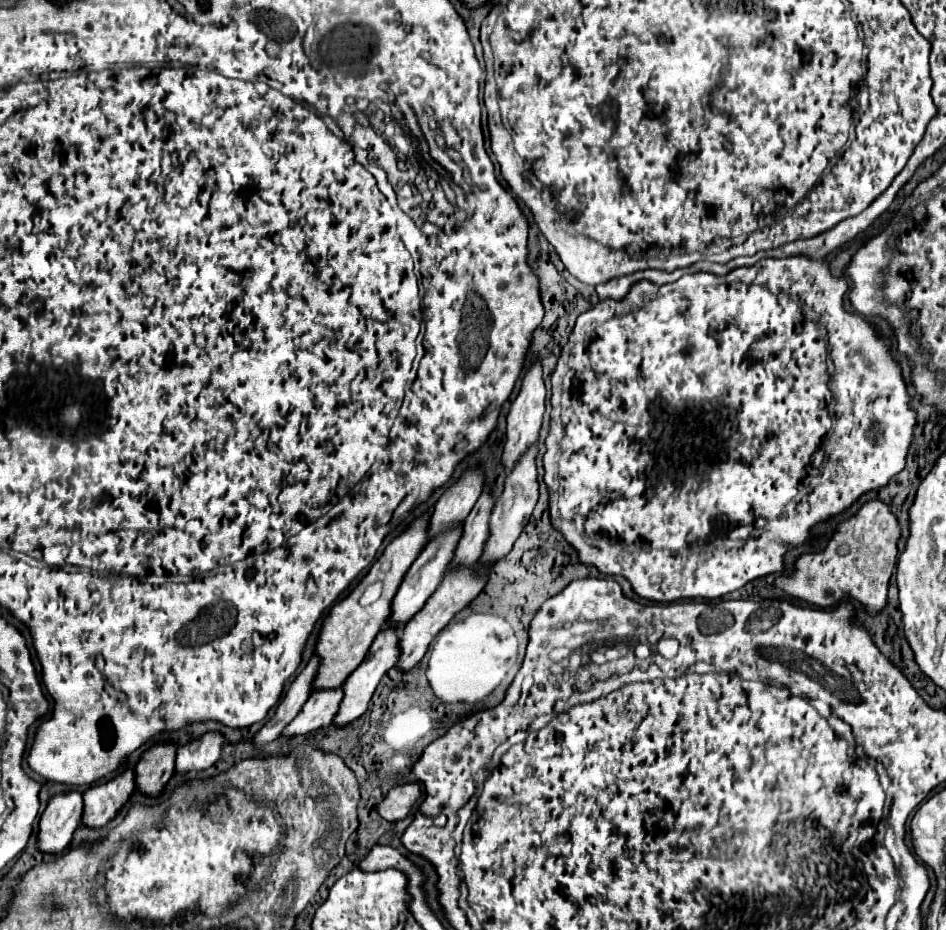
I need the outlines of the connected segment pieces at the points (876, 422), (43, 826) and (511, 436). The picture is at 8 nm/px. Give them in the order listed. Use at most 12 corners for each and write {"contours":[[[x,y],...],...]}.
{"contours":[[[804,256],[634,284],[552,374],[550,520],[720,598],[904,468]],[[80,792],[48,800],[38,848],[62,852],[82,820]],[[534,360],[510,406],[502,462],[506,474],[538,440],[546,388]]]}

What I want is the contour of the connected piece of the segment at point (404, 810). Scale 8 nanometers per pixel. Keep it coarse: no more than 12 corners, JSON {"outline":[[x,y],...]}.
{"outline":[[416,782],[394,786],[378,804],[382,818],[396,822],[420,798]]}

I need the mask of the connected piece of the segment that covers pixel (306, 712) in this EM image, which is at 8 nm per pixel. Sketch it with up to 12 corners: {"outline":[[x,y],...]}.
{"outline":[[342,686],[314,690],[282,734],[300,736],[328,726]]}

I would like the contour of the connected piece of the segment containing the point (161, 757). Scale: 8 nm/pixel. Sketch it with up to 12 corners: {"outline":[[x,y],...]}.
{"outline":[[174,742],[142,754],[134,772],[144,794],[160,794],[176,770]]}

